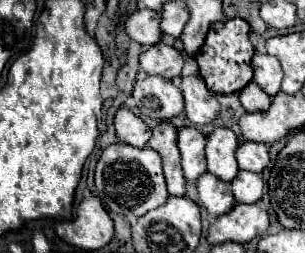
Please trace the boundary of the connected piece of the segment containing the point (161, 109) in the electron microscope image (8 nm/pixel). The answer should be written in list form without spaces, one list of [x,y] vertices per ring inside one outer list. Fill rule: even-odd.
[[[147,75],[145,79],[137,79],[135,87],[133,87],[133,99],[137,101],[137,109],[141,111],[143,117],[151,117],[157,121],[169,121],[169,119],[183,113],[181,89],[171,79],[165,79],[165,77]]]

